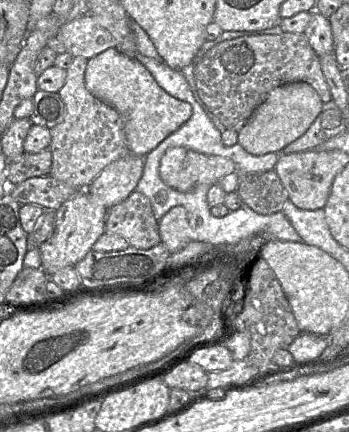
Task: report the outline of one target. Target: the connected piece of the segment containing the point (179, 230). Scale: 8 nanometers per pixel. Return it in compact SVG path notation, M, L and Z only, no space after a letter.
M175 206L170 209L158 222L161 242L171 254L182 250L188 243L189 222L184 207Z

